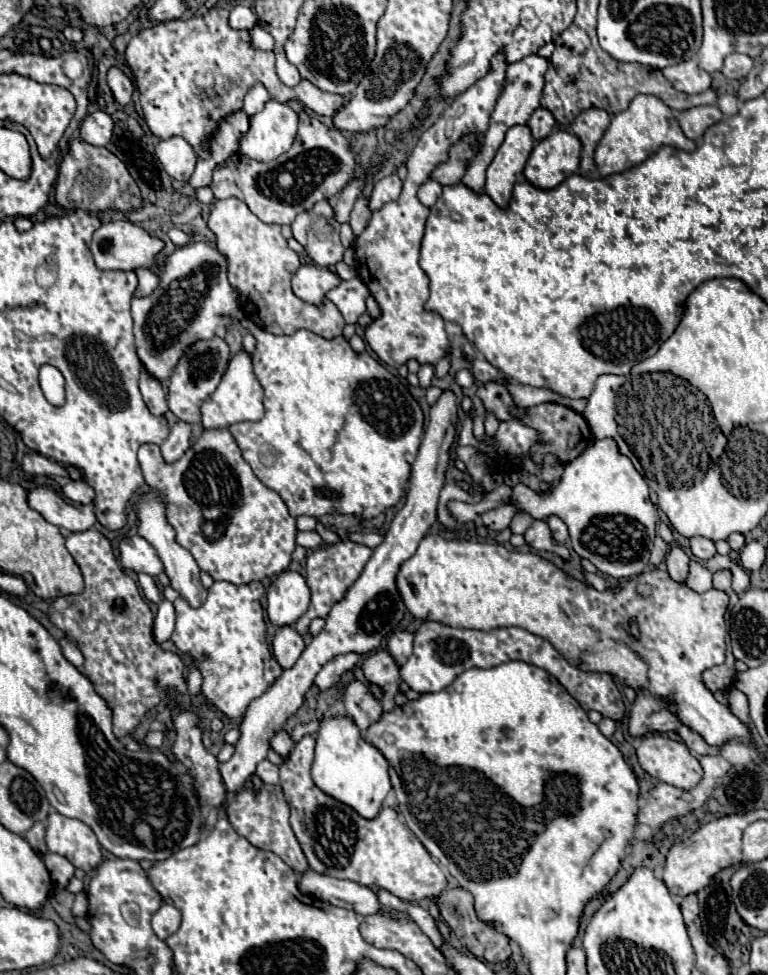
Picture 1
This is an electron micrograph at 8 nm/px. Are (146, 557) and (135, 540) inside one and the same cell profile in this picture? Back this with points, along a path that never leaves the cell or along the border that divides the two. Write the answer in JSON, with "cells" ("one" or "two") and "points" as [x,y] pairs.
{"cells":"one","points":[[148,555]]}

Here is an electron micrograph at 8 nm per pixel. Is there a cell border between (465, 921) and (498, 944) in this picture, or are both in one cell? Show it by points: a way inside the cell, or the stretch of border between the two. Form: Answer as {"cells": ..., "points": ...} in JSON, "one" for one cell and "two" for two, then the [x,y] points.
{"cells":"one","points":[[483,927]]}

